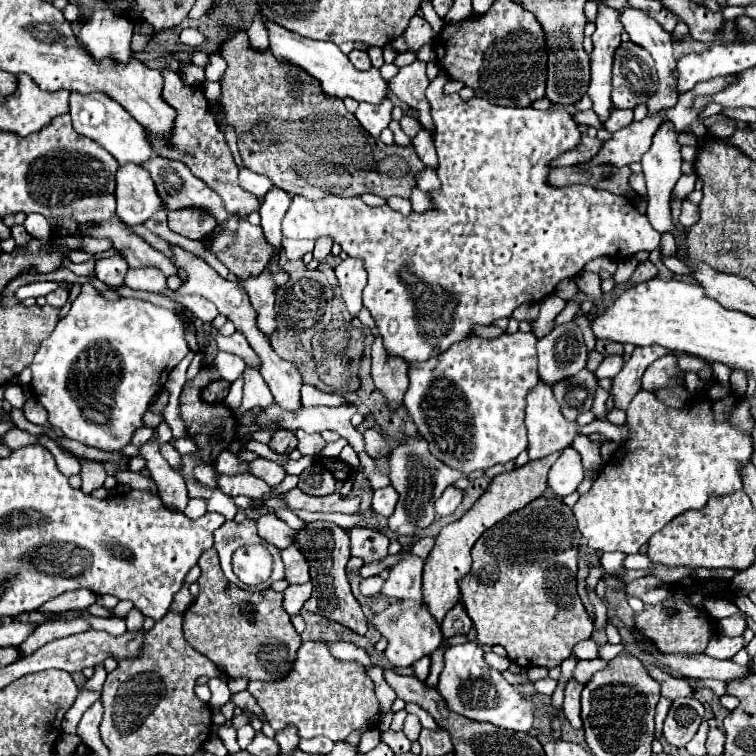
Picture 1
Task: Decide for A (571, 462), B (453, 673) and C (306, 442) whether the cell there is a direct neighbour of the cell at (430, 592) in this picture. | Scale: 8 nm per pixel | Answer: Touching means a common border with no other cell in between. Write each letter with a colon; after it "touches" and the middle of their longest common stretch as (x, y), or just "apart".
A: touches (549, 471)
B: apart
C: apart

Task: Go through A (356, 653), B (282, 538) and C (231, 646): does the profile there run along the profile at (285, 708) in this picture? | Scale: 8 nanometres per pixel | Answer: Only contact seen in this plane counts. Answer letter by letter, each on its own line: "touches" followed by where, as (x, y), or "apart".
A: touches (342, 660)
B: apart
C: touches (286, 674)

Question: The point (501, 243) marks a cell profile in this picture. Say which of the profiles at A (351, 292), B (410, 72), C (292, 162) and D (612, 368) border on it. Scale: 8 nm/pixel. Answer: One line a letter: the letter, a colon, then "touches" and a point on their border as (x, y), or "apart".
A: touches (367, 275)
B: touches (430, 109)
C: touches (326, 196)
D: apart

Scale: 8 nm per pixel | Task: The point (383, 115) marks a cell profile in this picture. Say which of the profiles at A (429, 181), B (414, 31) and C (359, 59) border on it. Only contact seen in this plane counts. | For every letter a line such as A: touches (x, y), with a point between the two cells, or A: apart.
A: apart
B: apart
C: apart

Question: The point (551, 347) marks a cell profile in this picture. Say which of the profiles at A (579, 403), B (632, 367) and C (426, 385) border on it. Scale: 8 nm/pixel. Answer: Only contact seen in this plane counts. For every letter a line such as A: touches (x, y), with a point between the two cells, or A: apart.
A: touches (569, 377)
B: apart
C: touches (537, 360)

